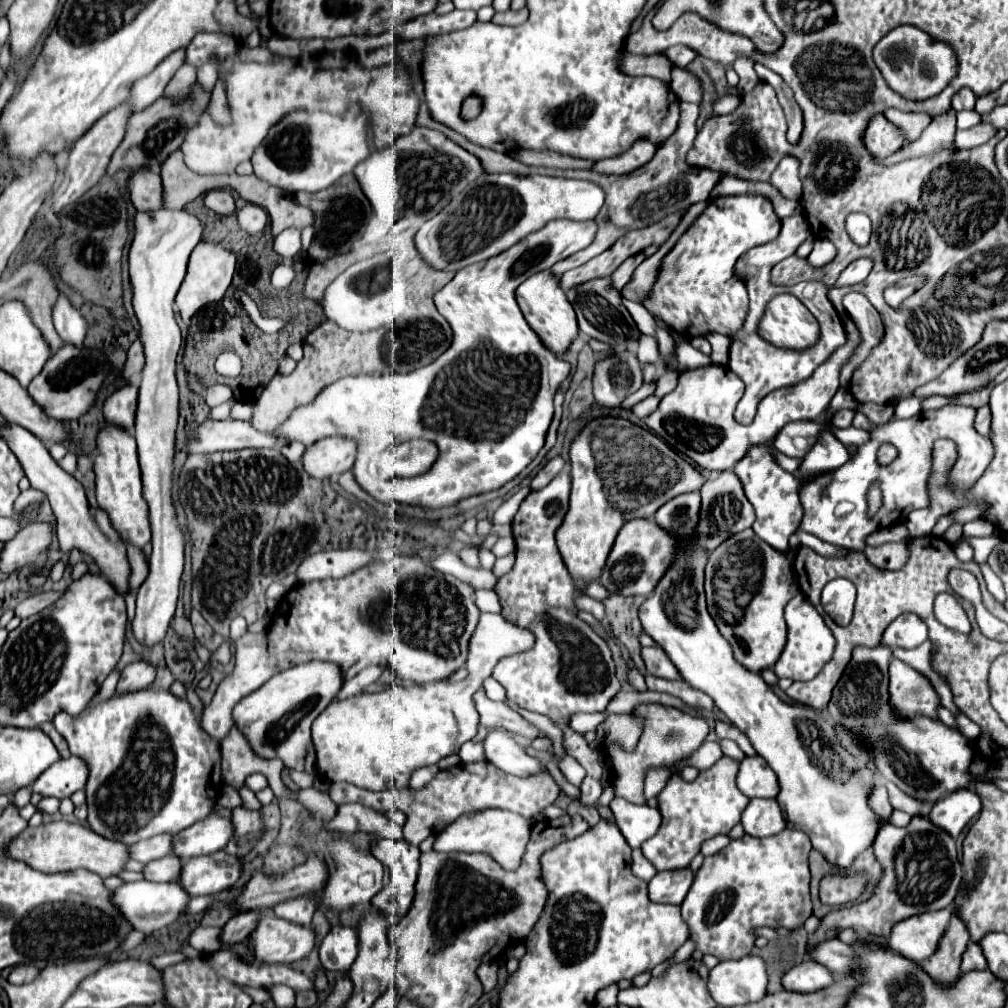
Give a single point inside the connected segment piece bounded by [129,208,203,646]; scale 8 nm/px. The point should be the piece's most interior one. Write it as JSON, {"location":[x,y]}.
{"location":[158,256]}

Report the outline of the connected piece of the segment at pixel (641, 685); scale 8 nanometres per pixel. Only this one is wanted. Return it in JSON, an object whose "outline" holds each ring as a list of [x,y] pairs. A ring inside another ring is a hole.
{"outline":[[[629,668],[623,682],[625,682],[627,686],[631,686],[633,690],[637,690],[637,692],[645,692],[645,690],[647,690],[645,678],[643,678],[643,674],[641,674],[637,668]]]}

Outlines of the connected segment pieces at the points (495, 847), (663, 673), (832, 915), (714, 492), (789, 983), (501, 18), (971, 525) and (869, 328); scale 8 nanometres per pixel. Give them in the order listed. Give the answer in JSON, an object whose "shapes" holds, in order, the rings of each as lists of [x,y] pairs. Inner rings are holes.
{"shapes":[[[[487,808],[481,812],[471,812],[459,816],[449,828],[441,830],[435,838],[433,850],[435,852],[485,852],[493,856],[505,870],[515,870],[521,864],[525,846],[531,836],[533,818],[525,818],[517,812],[501,810],[501,808]]],[[[659,646],[641,648],[641,656],[643,656],[643,662],[645,662],[647,672],[651,676],[665,678],[665,680],[683,680],[681,674],[679,674],[679,670],[673,666],[673,662],[669,660],[669,656],[665,654],[665,650],[661,650]]],[[[927,816],[911,818],[911,822],[905,828],[885,824],[875,838],[873,852],[877,862],[883,866],[883,878],[879,880],[879,886],[873,890],[873,896],[855,906],[829,912],[823,918],[821,932],[809,936],[807,942],[809,946],[825,938],[835,938],[837,926],[839,928],[853,926],[859,928],[861,932],[887,938],[893,924],[897,924],[897,920],[927,910],[941,910],[953,904],[959,882],[963,878],[963,866],[957,860],[955,838],[943,828],[935,826]],[[897,864],[899,864],[899,884],[897,884]]],[[[725,470],[719,476],[709,478],[705,482],[705,498],[703,498],[703,508],[701,508],[699,536],[697,536],[697,542],[701,546],[705,546],[707,550],[715,550],[717,544],[721,544],[731,534],[737,534],[745,528],[751,528],[753,520],[755,520],[753,506],[749,504],[747,496],[743,492],[743,484],[733,470]]],[[[803,960],[785,972],[781,984],[789,992],[817,992],[833,982],[829,970],[813,960]]],[[[527,8],[517,10],[517,12],[515,12],[515,10],[507,10],[507,12],[497,12],[497,14],[491,18],[491,22],[493,22],[493,24],[503,24],[503,26],[517,26],[517,24],[525,22],[527,16],[529,16],[529,10],[527,10]]],[[[971,520],[967,524],[963,524],[963,534],[965,536],[993,536],[995,534],[995,526],[989,524],[987,520]]],[[[859,292],[847,294],[843,298],[843,306],[845,306],[847,316],[855,322],[855,326],[861,335],[861,344],[843,366],[841,376],[839,376],[841,387],[847,388],[849,386],[849,374],[865,361],[871,352],[871,348],[875,344],[879,344],[879,340],[881,340],[881,316],[873,308],[873,304]]]]}

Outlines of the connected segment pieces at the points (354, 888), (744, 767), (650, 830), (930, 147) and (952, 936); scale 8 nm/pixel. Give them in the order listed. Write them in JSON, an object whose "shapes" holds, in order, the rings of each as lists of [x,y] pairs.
{"shapes":[[[[333,840],[327,844],[327,854],[331,856],[331,860],[335,862],[335,872],[333,876],[327,880],[327,886],[323,890],[323,902],[341,912],[345,910],[347,906],[353,906],[353,904],[363,904],[363,902],[369,902],[381,888],[383,888],[383,880],[377,880],[375,878],[375,884],[371,888],[361,888],[357,884],[357,878],[365,872],[385,872],[383,870],[383,864],[373,856],[373,854],[363,854],[363,852],[357,852],[347,840]]],[[[745,756],[737,774],[737,788],[747,798],[775,798],[777,776],[761,756]]],[[[613,798],[611,810],[615,816],[615,824],[619,826],[621,834],[625,836],[631,848],[639,848],[647,838],[657,832],[661,824],[661,814],[645,804],[641,806],[623,798]]],[[[949,110],[949,114],[933,118],[917,142],[913,142],[899,154],[885,158],[883,164],[897,164],[897,162],[913,158],[913,156],[935,154],[941,150],[953,150],[955,148],[953,138],[955,138],[955,110]]],[[[953,910],[951,922],[939,940],[937,952],[931,954],[927,960],[923,960],[921,966],[937,982],[951,984],[951,980],[957,980],[957,976],[961,974],[959,964],[961,964],[961,954],[967,948],[967,942],[969,942],[969,930],[965,922],[959,918],[959,914]]]]}

